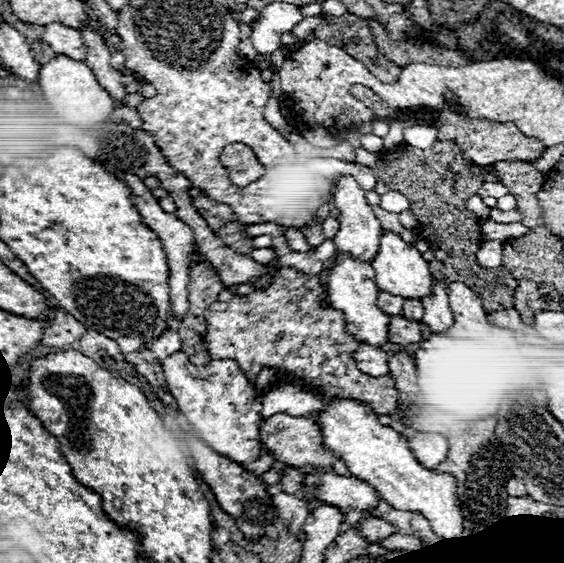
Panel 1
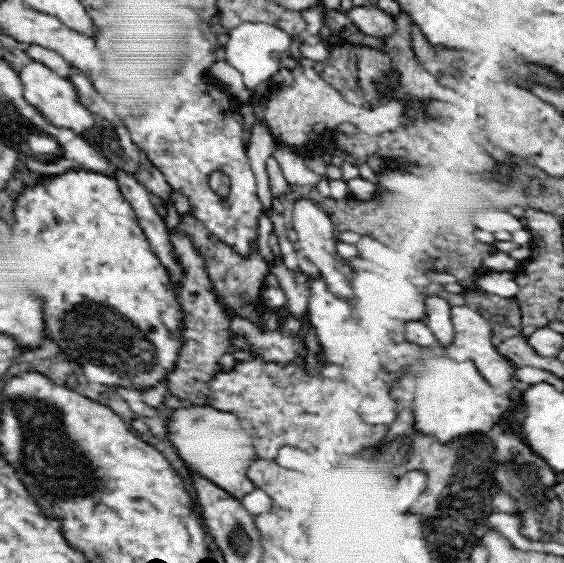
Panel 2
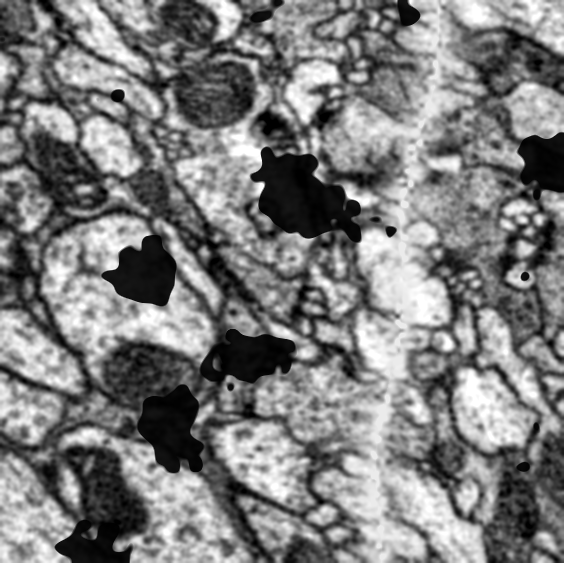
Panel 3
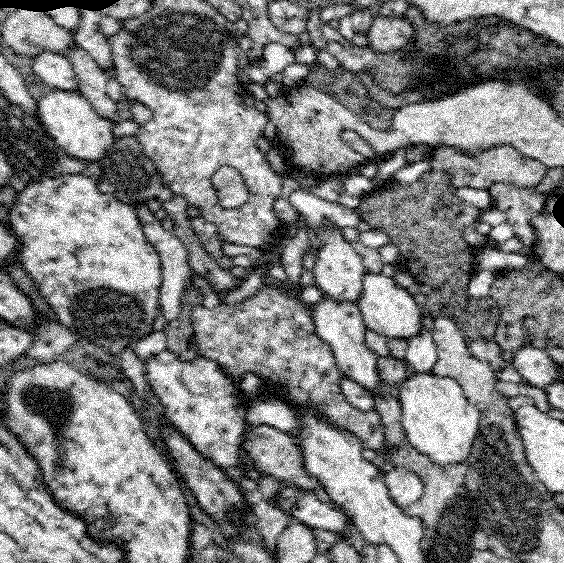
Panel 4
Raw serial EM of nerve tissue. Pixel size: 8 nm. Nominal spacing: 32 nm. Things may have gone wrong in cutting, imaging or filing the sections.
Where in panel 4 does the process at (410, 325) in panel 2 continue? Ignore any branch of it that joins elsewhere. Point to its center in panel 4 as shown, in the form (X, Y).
(398, 348)

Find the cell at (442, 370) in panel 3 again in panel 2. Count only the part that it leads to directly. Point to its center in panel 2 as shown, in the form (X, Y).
(399, 357)

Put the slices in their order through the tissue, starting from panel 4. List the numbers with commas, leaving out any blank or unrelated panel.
4, 1, 3, 2

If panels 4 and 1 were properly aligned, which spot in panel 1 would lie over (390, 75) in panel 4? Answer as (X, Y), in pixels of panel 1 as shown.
(399, 29)

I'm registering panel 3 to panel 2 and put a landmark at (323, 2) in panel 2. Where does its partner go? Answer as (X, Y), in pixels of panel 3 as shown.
(365, 25)

